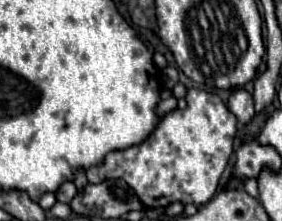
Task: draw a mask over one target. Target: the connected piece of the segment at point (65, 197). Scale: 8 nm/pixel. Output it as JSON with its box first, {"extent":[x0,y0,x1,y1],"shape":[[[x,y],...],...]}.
{"extent":[56,181,78,204],"shape":[[[71,181],[63,183],[60,188],[56,191],[57,201],[65,204],[69,204],[73,197],[78,192],[77,187]]]}

